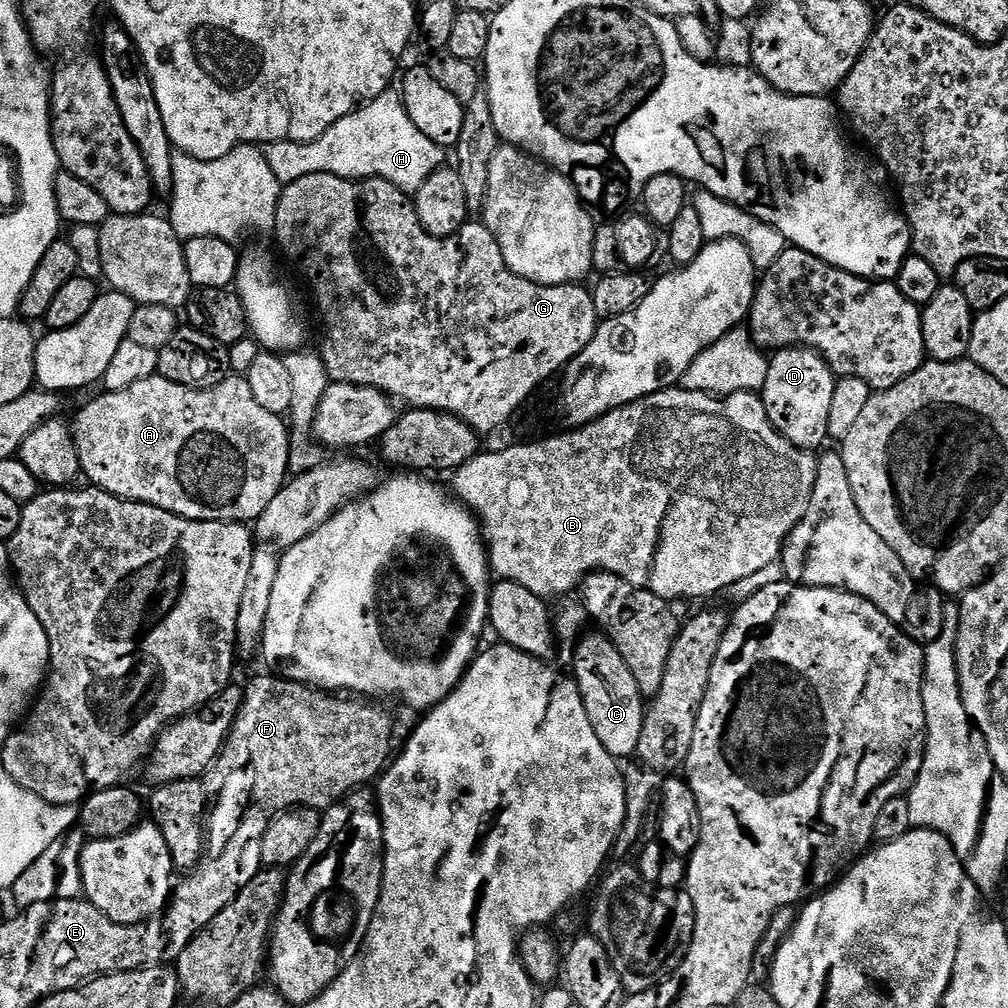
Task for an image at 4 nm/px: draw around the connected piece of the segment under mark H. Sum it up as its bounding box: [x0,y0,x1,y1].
[262,90,446,194]

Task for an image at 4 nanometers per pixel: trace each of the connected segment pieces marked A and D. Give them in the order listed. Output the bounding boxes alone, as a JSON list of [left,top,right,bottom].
[[74,374,290,522],[762,348,837,450]]

